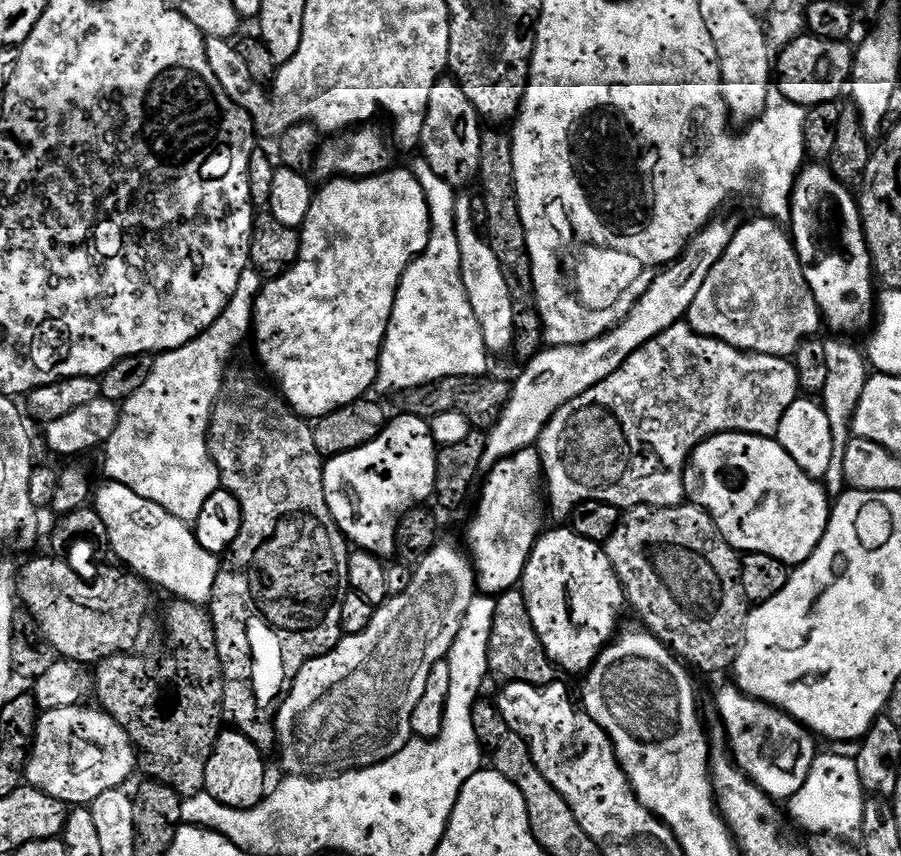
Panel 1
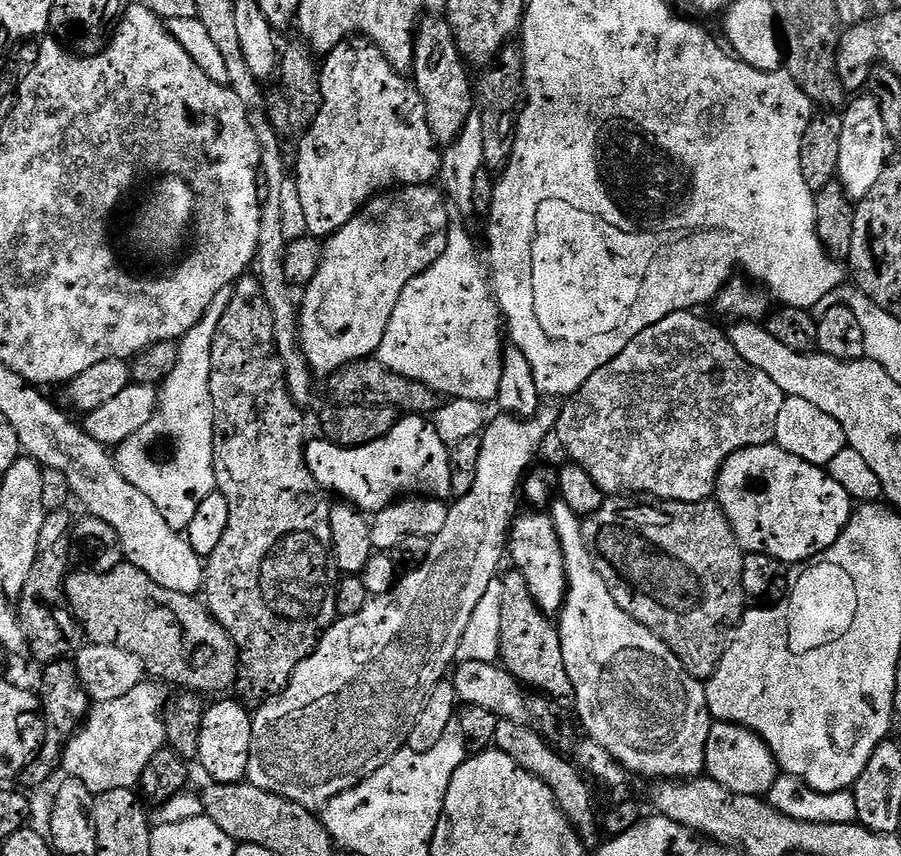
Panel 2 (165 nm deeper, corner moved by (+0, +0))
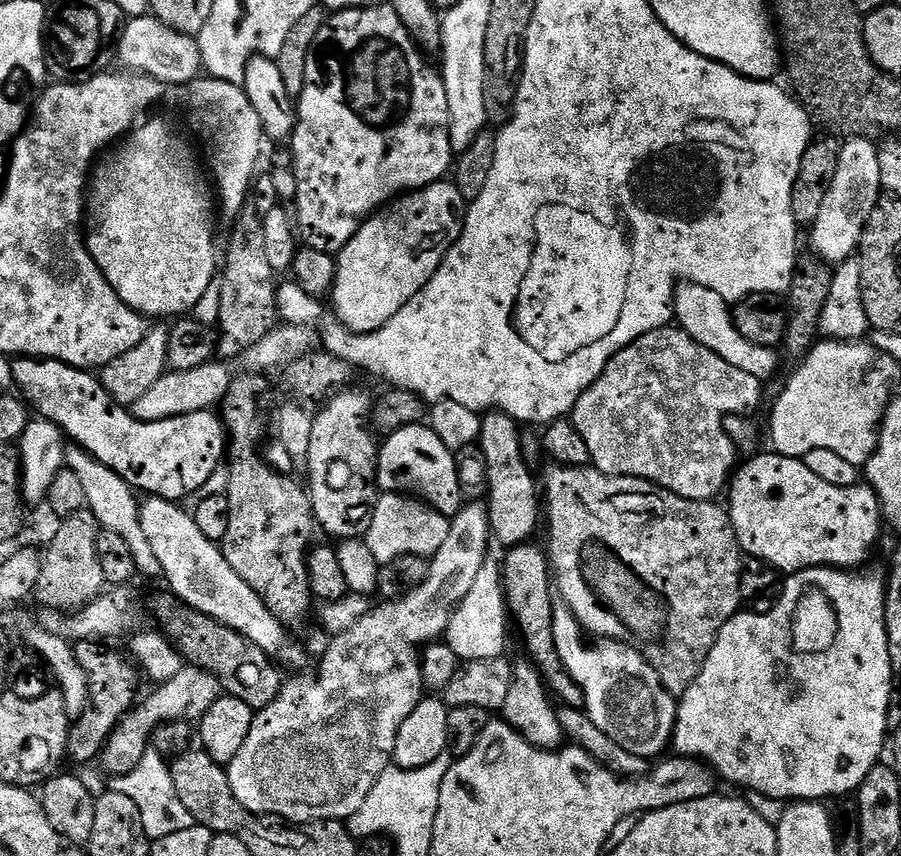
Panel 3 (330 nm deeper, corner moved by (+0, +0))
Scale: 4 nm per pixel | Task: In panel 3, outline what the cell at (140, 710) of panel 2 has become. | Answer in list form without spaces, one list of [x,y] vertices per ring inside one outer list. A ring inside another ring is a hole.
[[[184,667],[174,678],[170,678],[165,684],[153,687],[148,700],[141,699],[133,707],[132,711],[120,721],[120,725],[112,732],[108,744],[100,754],[99,763],[109,772],[109,777],[124,776],[142,758],[142,754],[149,751],[152,732],[160,724],[169,724],[171,720],[199,721],[201,716],[214,706],[214,702],[222,694],[218,678],[205,668]]]

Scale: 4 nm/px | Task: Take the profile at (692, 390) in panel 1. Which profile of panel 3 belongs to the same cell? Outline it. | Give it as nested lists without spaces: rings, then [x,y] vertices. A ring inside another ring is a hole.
[[[669,326],[639,336],[630,346],[614,354],[600,377],[578,398],[570,419],[586,446],[590,446],[591,467],[597,472],[637,476],[687,500],[715,501],[716,495],[725,491],[737,467],[738,449],[735,440],[728,435],[728,417],[755,413],[764,388],[754,374],[730,366],[726,358],[694,342],[683,328]]]

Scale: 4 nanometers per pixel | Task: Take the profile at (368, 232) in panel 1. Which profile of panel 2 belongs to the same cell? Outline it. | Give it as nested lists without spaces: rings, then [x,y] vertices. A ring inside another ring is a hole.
[[[413,184],[411,186],[400,186],[395,190],[389,190],[381,195],[372,197],[372,199],[356,213],[354,218],[350,218],[350,222],[346,222],[346,226],[342,226],[333,236],[327,237],[327,239],[323,241],[324,253],[322,254],[322,262],[318,266],[318,274],[314,274],[314,278],[303,289],[304,301],[301,299],[298,304],[298,315],[300,318],[300,350],[304,353],[305,364],[308,365],[309,369],[311,369],[317,377],[321,376],[321,378],[327,378],[340,368],[345,368],[347,364],[353,364],[359,360],[375,357],[377,353],[379,353],[380,347],[382,346],[382,338],[386,334],[386,326],[390,326],[390,314],[394,314],[394,306],[398,306],[398,298],[402,294],[402,290],[406,290],[406,286],[414,277],[418,274],[422,274],[430,266],[434,266],[434,262],[438,262],[442,250],[446,250],[449,223],[450,204],[443,191],[436,186]]]

